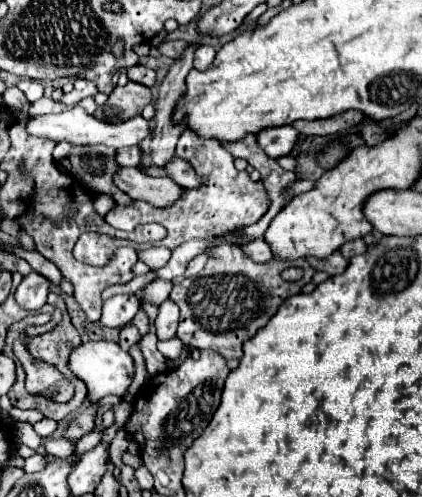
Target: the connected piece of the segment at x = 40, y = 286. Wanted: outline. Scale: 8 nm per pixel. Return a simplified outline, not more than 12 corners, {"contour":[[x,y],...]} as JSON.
{"contour":[[30,273],[16,289],[26,311],[46,305],[50,281]]}

